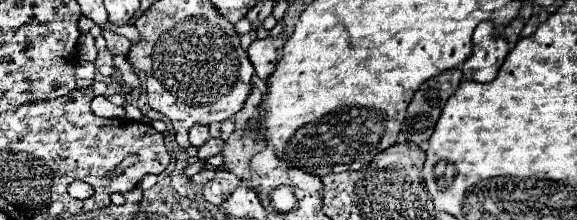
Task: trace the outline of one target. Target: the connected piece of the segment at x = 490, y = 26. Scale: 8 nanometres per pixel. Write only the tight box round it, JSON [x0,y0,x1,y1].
[462,20,510,82]

